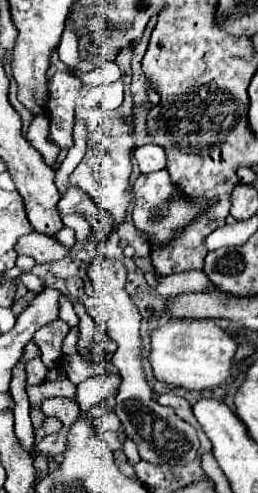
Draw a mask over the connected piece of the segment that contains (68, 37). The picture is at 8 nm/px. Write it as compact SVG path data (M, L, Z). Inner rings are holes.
M70 16L66 20L65 30L57 51L61 61L70 67L78 68L83 73L90 72L94 69L93 64L81 63L79 60L78 38L74 22L70 19Z

